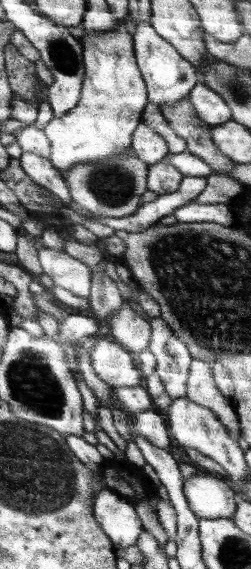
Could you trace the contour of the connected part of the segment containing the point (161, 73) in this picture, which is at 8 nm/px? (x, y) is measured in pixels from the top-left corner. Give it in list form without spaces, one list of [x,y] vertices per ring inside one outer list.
[[[132,20],[135,29],[132,36],[134,56],[141,75],[147,83],[147,99],[150,104],[176,106],[182,98],[189,96],[199,78],[195,66],[188,62],[169,42],[166,42],[149,21]]]

